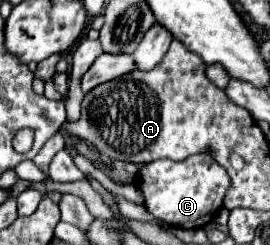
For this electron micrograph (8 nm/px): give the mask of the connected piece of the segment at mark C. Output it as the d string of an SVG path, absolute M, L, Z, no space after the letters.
M203 152L181 162L165 158L145 164L137 174L137 186L143 192L147 210L167 226L203 228L223 208L223 198L229 190L229 178L215 158L211 158L211 152Z

